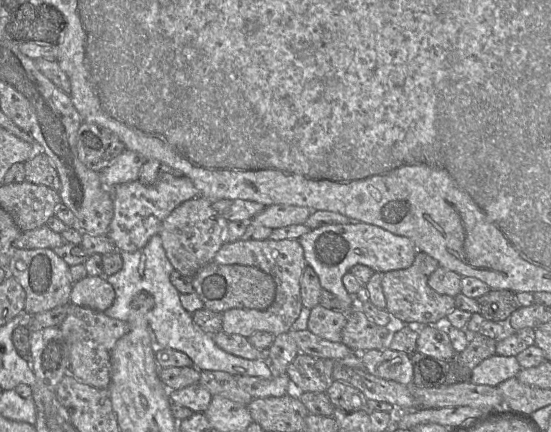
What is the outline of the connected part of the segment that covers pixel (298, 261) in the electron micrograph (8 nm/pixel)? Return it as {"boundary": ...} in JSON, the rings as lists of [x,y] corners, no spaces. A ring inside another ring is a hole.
{"boundary":[[[240,239],[234,242],[225,242],[215,254],[213,261],[219,264],[241,264],[257,267],[269,274],[276,285],[275,299],[267,309],[234,308],[223,312],[221,331],[246,338],[259,331],[269,332],[274,336],[291,332],[292,326],[303,308],[300,281],[307,266],[303,247],[297,239]]]}

